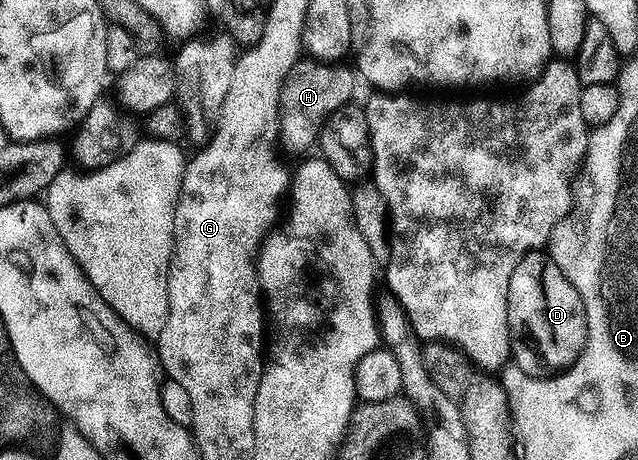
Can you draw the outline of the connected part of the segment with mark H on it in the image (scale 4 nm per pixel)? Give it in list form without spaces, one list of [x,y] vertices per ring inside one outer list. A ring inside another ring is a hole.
[[[311,58],[301,59],[291,76],[284,83],[280,95],[280,131],[283,139],[296,152],[304,152],[315,145],[320,138],[320,129],[325,120],[343,108],[353,103],[358,76],[351,67],[344,62],[325,62]]]

